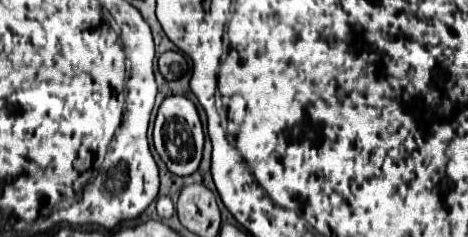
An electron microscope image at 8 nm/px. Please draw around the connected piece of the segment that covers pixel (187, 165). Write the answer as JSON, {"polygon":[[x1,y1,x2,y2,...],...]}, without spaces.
{"polygon":[[166,97,164,103,158,109,156,121,154,121,154,147,160,155,160,159,166,163,166,167,180,177,192,175,200,161,202,161,202,147,204,147,204,133,202,123,198,117,196,105,186,97]]}

